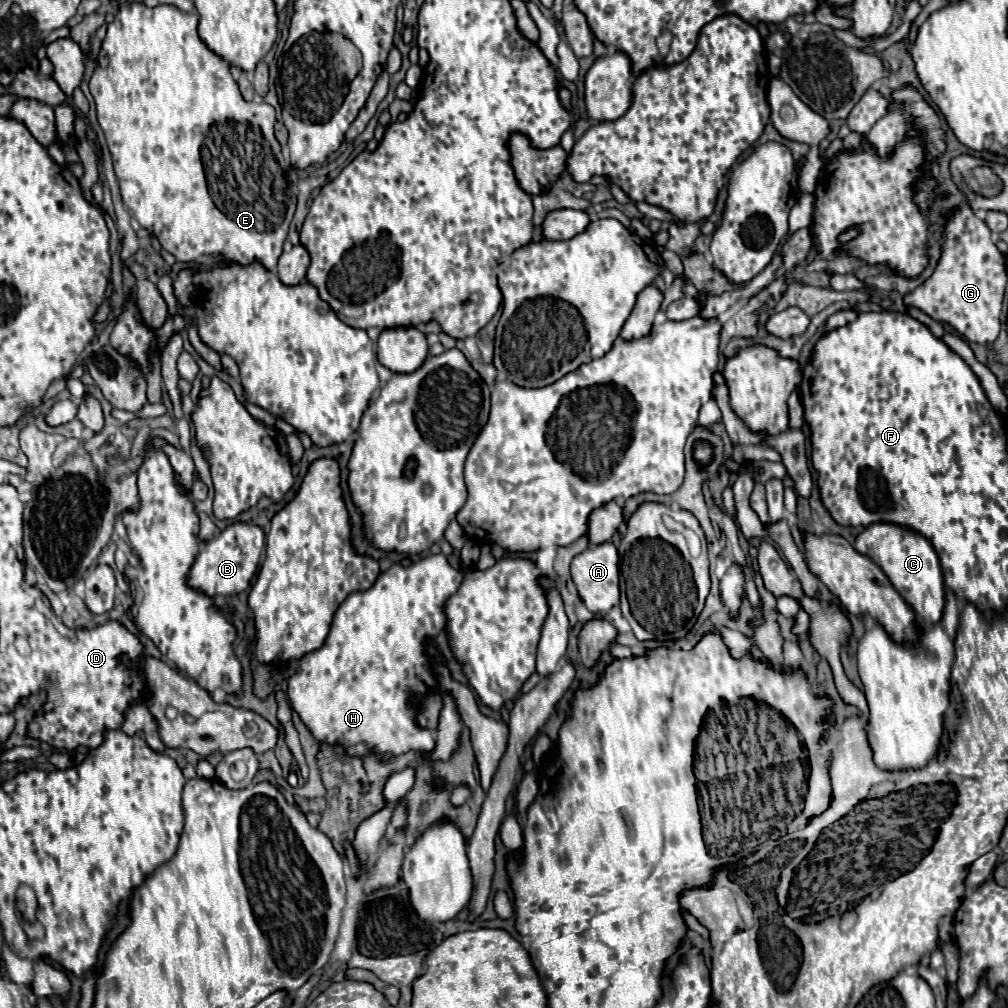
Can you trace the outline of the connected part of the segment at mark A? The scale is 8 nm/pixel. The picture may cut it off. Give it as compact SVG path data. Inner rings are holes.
M605 542L599 546L589 546L585 552L577 554L571 562L571 576L583 604L593 614L603 614L619 604L619 554L613 544Z

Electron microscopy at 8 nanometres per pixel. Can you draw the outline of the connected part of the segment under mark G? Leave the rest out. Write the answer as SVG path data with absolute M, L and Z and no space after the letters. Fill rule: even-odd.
M971 208L959 210L947 224L947 240L933 276L907 294L905 306L915 306L933 320L953 326L969 342L993 344L1001 332L1001 304L1007 284L1005 254L991 240L991 230Z

